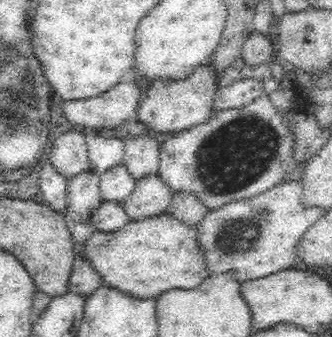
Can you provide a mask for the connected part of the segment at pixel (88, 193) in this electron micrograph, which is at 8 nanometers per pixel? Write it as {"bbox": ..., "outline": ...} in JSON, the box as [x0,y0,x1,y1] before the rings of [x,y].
{"bbox":[63,170,102,246],"outline":[[[87,170],[66,181],[66,209],[63,214],[76,246],[96,232],[92,215],[102,203],[99,178],[100,176]]]}

